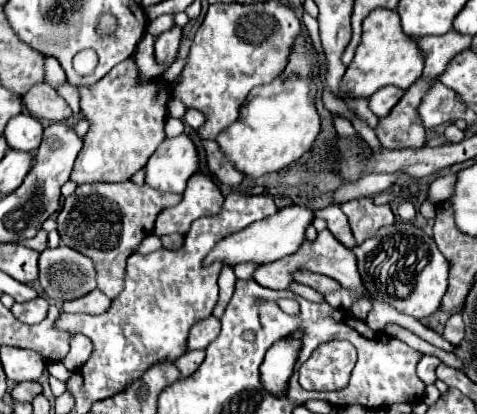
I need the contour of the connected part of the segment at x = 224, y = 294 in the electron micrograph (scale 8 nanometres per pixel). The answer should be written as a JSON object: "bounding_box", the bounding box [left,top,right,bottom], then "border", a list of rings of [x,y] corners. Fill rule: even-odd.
{"bounding_box":[214,267,236,319],"border":[[[224,267],[224,269],[220,271],[218,278],[219,298],[216,307],[214,307],[214,317],[218,317],[218,319],[222,317],[226,305],[230,303],[230,297],[232,297],[234,293],[234,283],[236,283],[234,271],[232,271],[230,267]]]}

